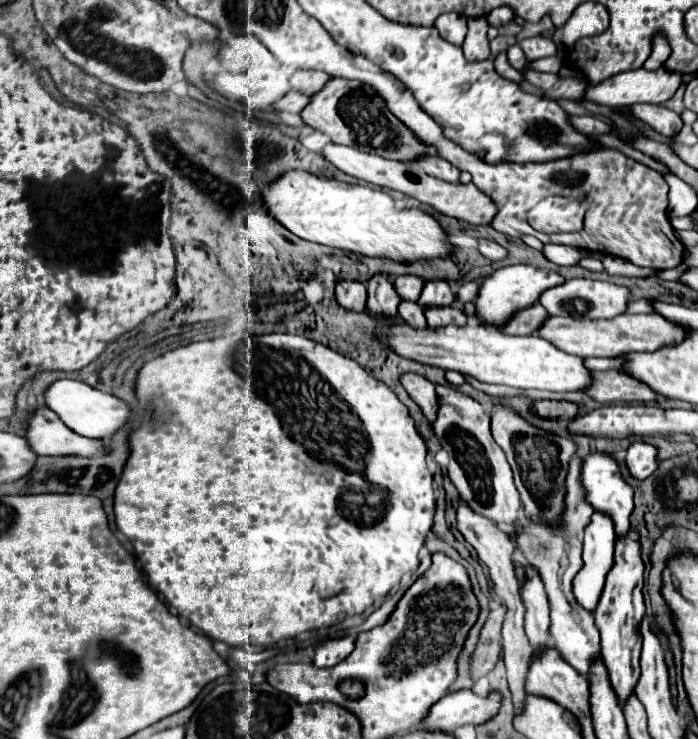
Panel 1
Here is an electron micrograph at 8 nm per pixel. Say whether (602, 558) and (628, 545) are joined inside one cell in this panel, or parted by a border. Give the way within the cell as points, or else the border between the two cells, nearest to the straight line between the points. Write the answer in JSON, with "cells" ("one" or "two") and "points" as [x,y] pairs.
{"cells":"two","points":[[593,612],[597,607],[598,601],[600,600],[606,582],[606,577],[608,576],[610,569],[613,567],[615,544],[617,540]]}

